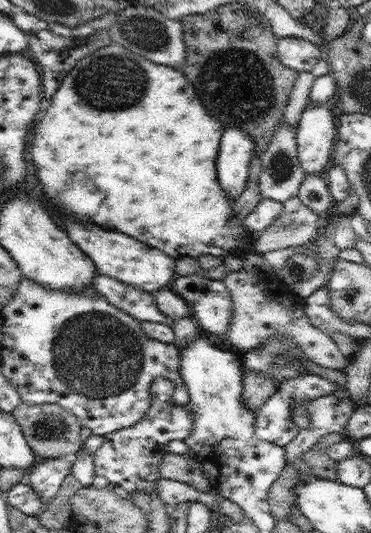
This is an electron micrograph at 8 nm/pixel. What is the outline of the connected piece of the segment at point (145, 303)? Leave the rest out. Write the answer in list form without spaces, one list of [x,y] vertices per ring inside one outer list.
[[[96,273],[93,276],[93,285],[97,292],[107,298],[111,305],[126,311],[135,319],[167,324],[173,327],[174,319],[161,313],[161,309],[155,305],[153,293],[137,289],[127,285],[114,277]]]

